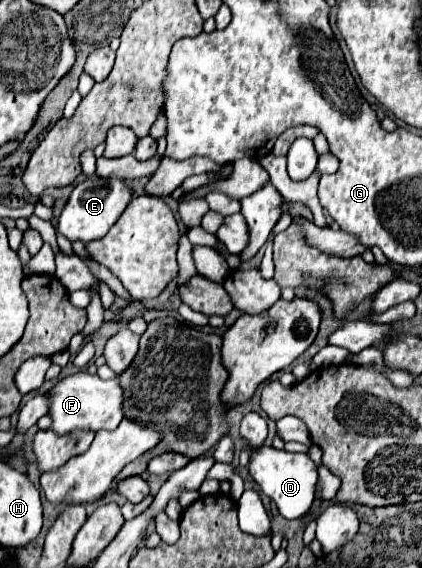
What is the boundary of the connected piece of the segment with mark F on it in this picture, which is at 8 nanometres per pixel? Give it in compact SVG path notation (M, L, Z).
M88 371L70 375L62 379L50 393L50 417L52 417L52 429L58 435L66 435L72 429L92 429L92 431L112 431L120 425L124 411L124 391L120 391L118 379L102 381L98 375L90 375Z

